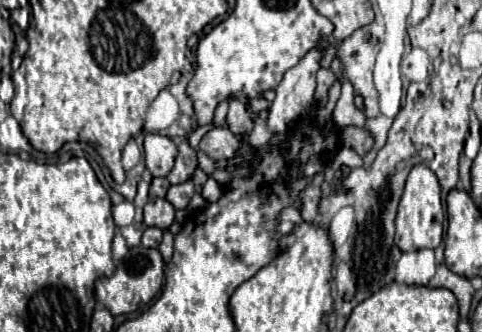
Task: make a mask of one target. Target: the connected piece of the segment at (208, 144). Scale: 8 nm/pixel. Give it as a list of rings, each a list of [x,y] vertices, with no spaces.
[[[227,125],[213,127],[199,143],[199,149],[203,153],[207,153],[213,161],[223,161],[223,159],[235,157],[239,147],[241,147],[241,141],[227,129]]]

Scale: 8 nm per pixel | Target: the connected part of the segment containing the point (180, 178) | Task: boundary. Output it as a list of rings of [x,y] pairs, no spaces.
[[[183,141],[179,145],[179,155],[175,159],[175,167],[173,171],[167,175],[169,183],[171,185],[177,185],[177,183],[183,183],[183,181],[189,181],[197,169],[199,161],[197,161],[197,151],[191,149],[189,141]]]

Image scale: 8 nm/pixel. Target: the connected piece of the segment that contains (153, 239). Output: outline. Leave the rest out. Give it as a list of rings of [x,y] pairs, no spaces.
[[[147,227],[145,233],[143,233],[143,241],[141,241],[141,243],[143,243],[145,247],[159,247],[161,239],[163,239],[163,229]]]

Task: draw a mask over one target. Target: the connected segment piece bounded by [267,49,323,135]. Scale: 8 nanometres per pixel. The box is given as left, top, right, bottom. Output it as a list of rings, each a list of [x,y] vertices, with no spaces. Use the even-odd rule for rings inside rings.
[[[309,51],[295,67],[285,73],[283,81],[275,89],[277,97],[267,117],[267,127],[273,135],[291,131],[293,123],[297,123],[301,113],[311,105],[315,93],[315,75],[319,71],[321,57],[323,51]]]

